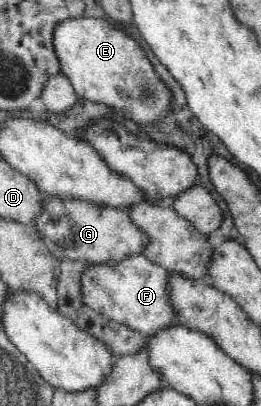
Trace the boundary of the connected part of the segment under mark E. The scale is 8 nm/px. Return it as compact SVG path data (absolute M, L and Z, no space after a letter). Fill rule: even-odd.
M104 18L65 20L55 31L54 47L61 73L72 83L76 94L97 105L113 109L139 125L153 125L171 113L171 88L155 71L142 45L115 29Z

